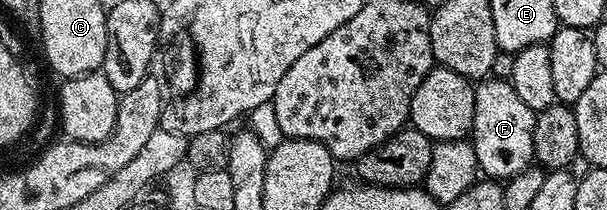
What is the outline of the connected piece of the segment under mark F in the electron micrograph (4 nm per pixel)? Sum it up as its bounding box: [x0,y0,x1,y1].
[470,79,537,183]

